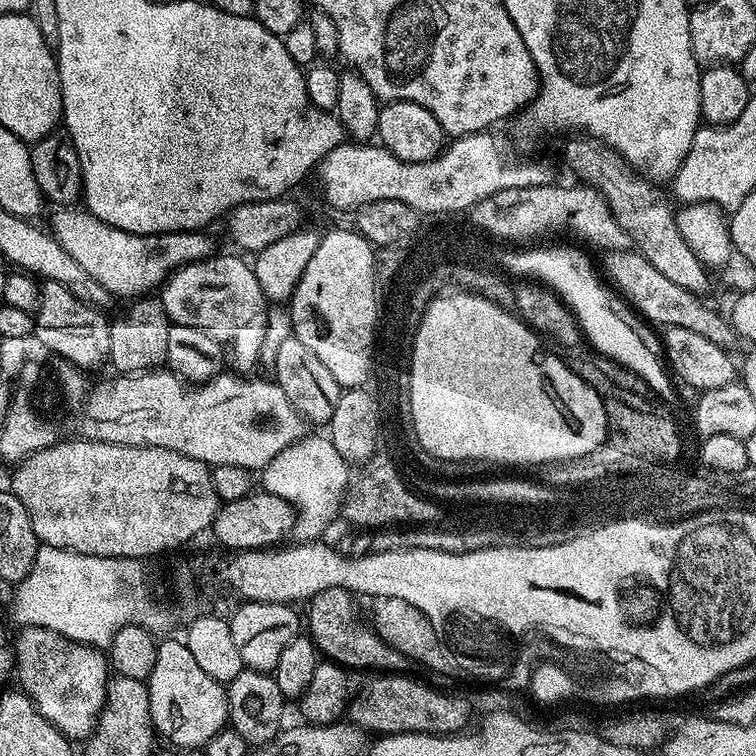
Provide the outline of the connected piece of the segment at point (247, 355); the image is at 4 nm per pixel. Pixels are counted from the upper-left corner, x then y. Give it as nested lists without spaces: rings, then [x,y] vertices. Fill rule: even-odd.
[[[218,256],[200,260],[198,263],[186,264],[175,270],[161,287],[160,299],[172,324],[194,326],[195,329],[202,329],[209,333],[222,346],[229,346],[228,344],[232,343],[238,346],[234,350],[235,371],[240,374],[248,374],[251,373],[248,371],[260,360],[260,344],[265,340],[270,306],[248,262],[245,263],[236,256]]]

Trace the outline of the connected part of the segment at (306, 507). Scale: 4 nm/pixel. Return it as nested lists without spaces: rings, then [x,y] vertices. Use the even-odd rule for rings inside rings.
[[[308,436],[296,440],[282,449],[270,463],[262,469],[262,474],[272,476],[272,492],[295,509],[295,531],[300,531],[299,539],[312,542],[324,532],[324,527],[342,512],[344,497],[350,487],[348,480],[349,461],[334,450],[331,439],[324,436]],[[284,472],[284,476],[276,476]]]

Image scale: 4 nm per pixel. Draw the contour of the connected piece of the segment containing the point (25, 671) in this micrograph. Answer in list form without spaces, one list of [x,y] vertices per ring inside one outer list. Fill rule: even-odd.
[[[29,624],[19,629],[20,637],[14,640],[14,672],[20,675],[19,687],[25,696],[29,696],[32,704],[57,730],[73,741],[87,741],[96,731],[97,721],[108,701],[108,685],[110,683],[110,660],[104,656],[99,647],[81,640],[72,640],[42,625]]]

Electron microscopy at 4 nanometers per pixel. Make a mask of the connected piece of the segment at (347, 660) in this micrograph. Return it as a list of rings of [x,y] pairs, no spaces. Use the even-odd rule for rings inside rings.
[[[327,586],[316,592],[308,601],[306,628],[317,649],[327,659],[348,670],[358,668],[374,670],[373,672],[405,673],[407,666],[410,666],[408,656],[390,647],[369,625],[360,624],[350,599],[352,596],[347,589]]]

